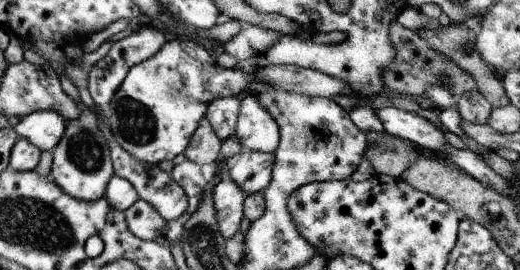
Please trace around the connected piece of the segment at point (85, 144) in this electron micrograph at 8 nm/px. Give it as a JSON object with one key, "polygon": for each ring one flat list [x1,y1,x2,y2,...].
{"polygon":[[84,106,79,117,67,121,67,132,52,153,52,171,49,176,67,195,78,200,92,202,104,198,108,183,115,176,111,163,109,141,98,129,96,117]]}

